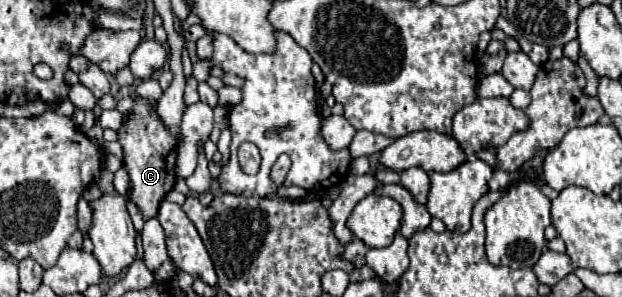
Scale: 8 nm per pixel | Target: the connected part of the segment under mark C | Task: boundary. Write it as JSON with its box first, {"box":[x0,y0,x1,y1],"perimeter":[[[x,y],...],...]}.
{"box":[117,94,179,220],"perimeter":[[[131,94],[131,100],[133,100],[133,110],[127,114],[117,134],[119,134],[119,144],[123,146],[123,168],[127,170],[129,176],[129,198],[139,208],[143,220],[149,220],[157,216],[159,204],[163,202],[165,194],[175,186],[179,136],[171,134],[169,128],[161,122],[157,114],[157,102],[151,102],[137,94]]]}

